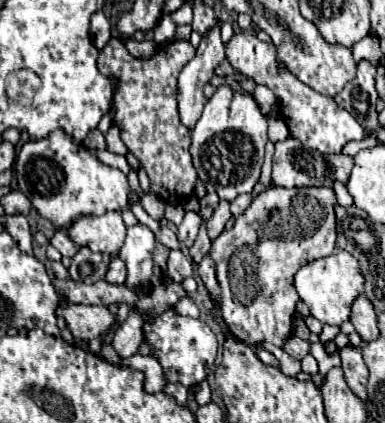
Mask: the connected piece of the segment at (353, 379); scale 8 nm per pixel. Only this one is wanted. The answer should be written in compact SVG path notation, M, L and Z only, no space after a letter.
M346 346L346 348L340 350L340 358L342 358L342 370L344 370L344 376L346 376L350 390L356 396L360 396L362 400L366 400L368 368L364 364L362 350L356 348L356 346Z

